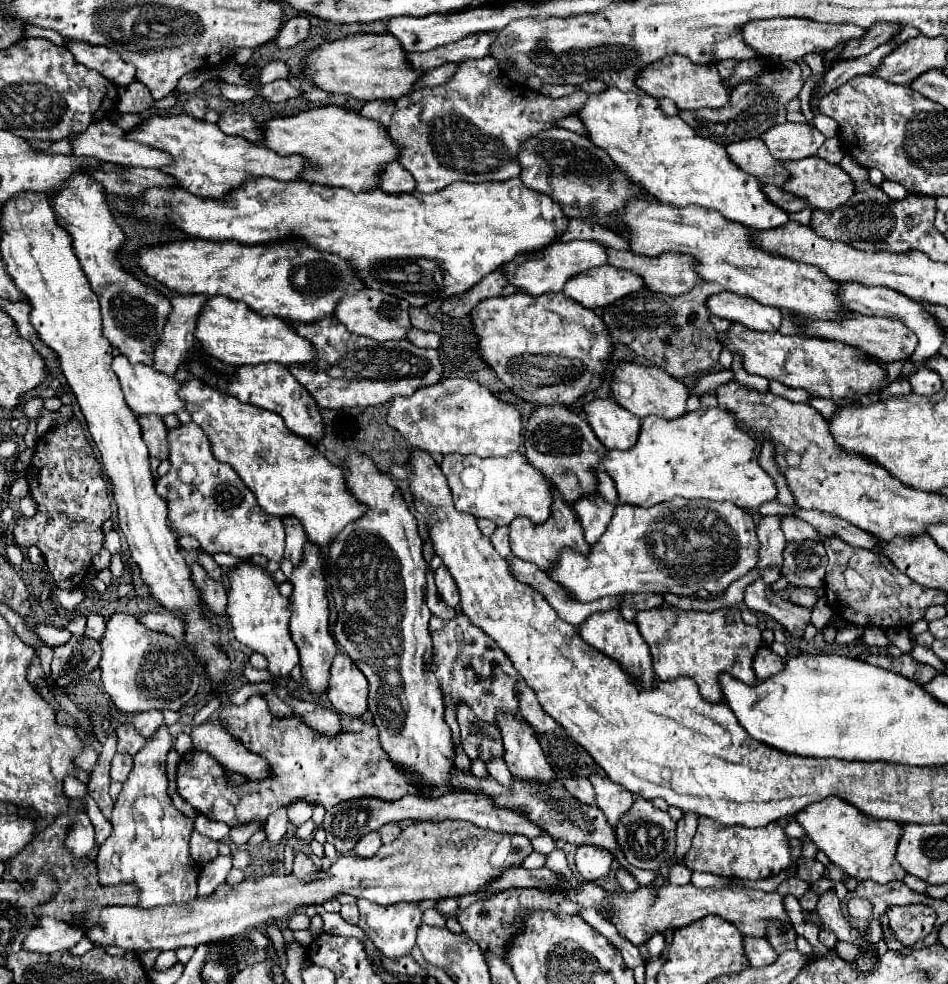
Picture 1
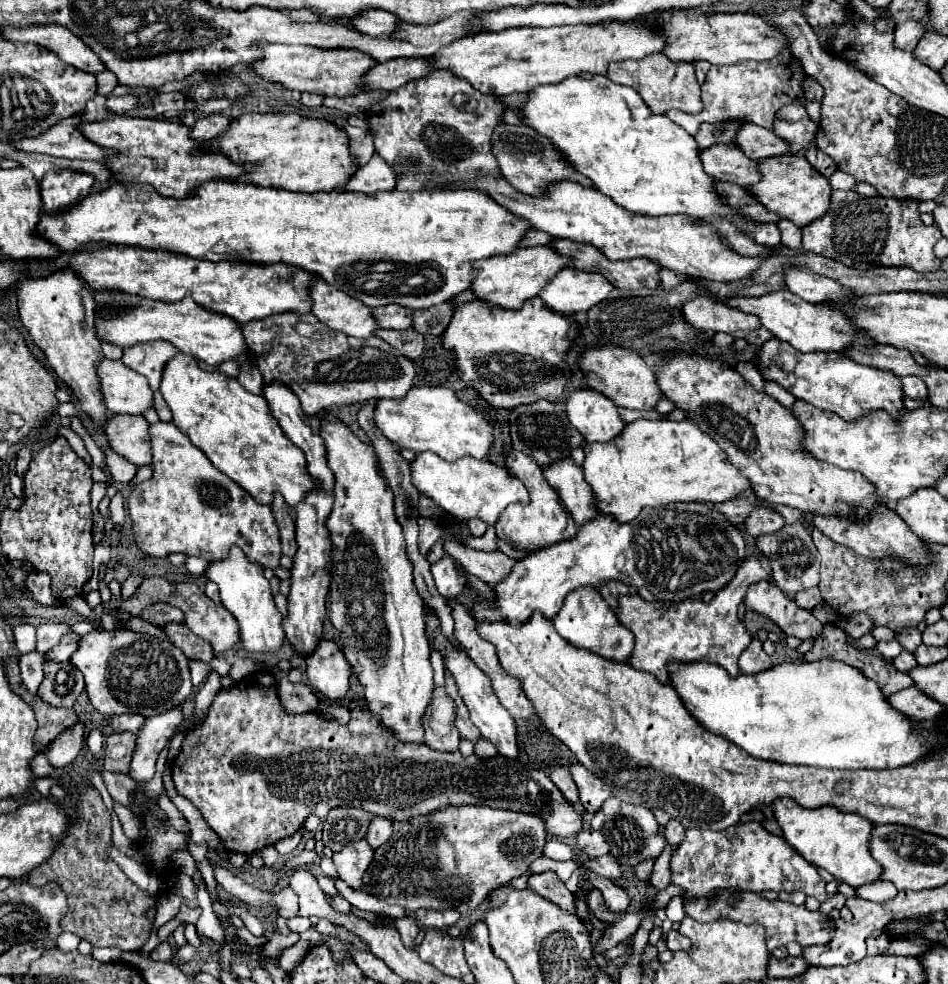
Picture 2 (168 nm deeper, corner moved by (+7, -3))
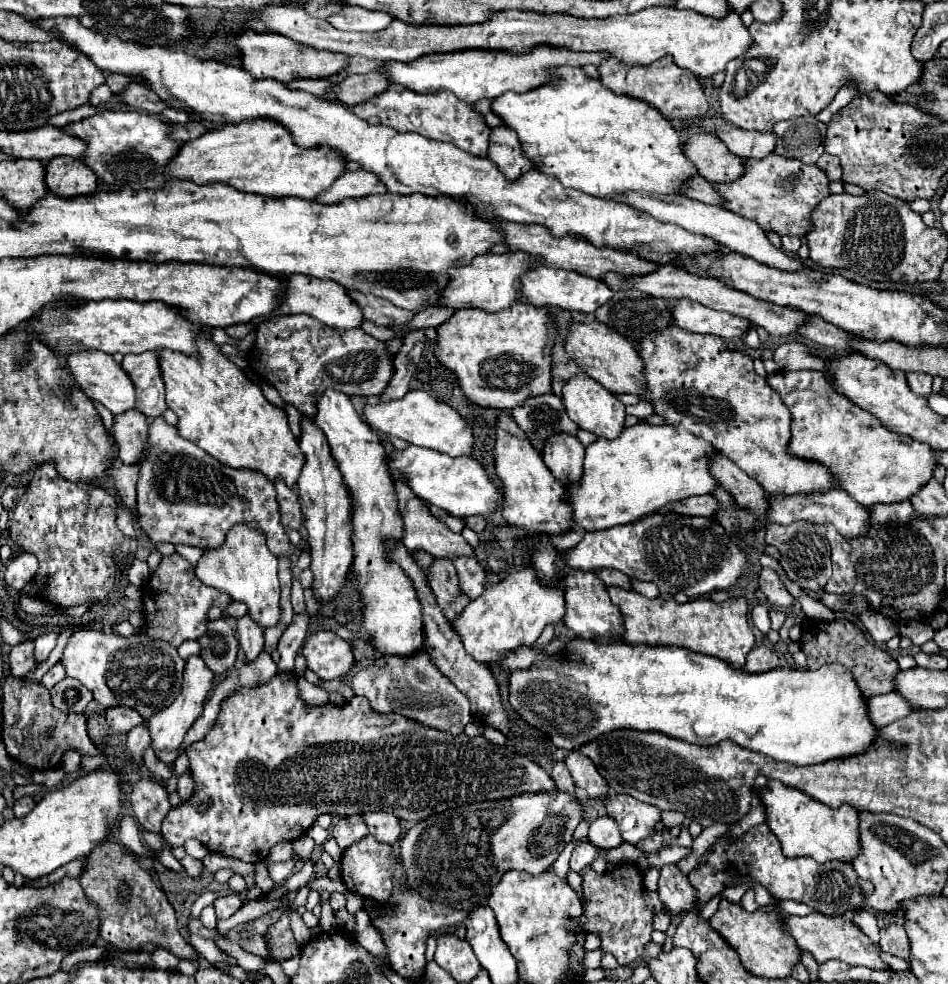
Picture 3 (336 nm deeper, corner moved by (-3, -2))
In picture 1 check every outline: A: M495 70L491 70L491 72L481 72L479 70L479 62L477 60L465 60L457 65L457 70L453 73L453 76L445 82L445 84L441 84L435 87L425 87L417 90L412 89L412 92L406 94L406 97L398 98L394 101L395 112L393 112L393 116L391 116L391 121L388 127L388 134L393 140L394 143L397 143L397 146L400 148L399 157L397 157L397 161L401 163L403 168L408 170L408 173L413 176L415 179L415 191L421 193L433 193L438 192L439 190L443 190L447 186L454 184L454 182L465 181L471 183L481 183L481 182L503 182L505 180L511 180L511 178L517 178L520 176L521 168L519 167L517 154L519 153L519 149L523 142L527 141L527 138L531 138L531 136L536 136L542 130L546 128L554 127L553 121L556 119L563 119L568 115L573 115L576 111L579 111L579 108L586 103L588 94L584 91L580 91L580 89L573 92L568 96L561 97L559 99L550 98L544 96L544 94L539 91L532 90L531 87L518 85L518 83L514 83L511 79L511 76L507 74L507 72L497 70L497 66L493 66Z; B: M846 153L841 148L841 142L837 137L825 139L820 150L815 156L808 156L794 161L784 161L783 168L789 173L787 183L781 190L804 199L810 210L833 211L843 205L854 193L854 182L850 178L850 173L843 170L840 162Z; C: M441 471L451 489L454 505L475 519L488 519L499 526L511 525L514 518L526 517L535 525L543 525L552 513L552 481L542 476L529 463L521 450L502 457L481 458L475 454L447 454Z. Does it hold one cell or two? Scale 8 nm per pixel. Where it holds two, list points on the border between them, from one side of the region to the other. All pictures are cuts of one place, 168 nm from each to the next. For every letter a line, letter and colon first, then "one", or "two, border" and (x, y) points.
A: one
B: two, border (816, 155), (828, 161), (839, 165)
C: one

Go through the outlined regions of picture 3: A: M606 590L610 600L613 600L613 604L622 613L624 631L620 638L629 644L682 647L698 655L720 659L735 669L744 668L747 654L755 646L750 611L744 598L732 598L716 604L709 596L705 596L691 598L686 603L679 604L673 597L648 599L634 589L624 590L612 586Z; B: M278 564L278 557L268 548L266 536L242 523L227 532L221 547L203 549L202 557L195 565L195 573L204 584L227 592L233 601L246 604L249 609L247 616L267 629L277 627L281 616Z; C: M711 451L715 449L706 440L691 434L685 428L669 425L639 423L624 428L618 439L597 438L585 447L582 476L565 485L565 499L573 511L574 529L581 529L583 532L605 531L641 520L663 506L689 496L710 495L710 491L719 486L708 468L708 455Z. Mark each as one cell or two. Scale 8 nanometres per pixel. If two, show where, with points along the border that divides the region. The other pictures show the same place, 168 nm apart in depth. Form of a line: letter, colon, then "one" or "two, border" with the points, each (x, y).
A: one
B: one
C: one

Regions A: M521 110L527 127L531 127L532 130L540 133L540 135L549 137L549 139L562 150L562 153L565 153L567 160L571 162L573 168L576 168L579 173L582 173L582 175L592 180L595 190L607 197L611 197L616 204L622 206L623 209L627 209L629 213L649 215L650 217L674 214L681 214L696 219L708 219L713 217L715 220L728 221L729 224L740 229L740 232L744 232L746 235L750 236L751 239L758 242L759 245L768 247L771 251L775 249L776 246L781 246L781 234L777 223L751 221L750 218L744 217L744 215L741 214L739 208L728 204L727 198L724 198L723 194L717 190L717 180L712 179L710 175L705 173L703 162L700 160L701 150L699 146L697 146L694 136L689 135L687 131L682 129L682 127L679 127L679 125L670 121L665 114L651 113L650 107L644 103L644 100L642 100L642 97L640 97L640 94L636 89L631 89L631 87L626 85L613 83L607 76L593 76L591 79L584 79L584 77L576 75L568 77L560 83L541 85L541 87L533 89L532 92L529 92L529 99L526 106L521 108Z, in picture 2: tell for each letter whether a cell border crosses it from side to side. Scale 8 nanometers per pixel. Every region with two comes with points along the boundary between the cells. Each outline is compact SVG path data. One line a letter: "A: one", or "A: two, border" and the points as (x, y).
A: one

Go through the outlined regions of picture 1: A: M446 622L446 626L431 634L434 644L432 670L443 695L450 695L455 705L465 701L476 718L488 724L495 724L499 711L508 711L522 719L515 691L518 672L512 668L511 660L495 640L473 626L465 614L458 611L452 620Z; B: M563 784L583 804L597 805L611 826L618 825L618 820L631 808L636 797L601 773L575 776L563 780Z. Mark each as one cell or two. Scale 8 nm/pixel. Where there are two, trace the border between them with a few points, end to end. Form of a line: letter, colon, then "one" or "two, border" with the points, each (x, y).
A: one
B: two, border (588, 777), (587, 779), (592, 786), (596, 804)

